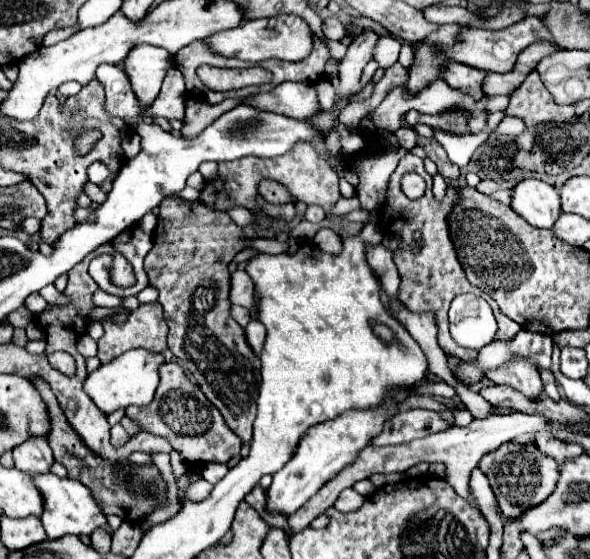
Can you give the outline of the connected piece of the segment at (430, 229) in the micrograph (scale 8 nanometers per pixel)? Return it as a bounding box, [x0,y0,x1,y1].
[379,153,479,363]

